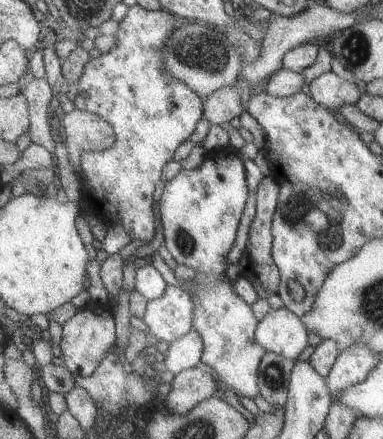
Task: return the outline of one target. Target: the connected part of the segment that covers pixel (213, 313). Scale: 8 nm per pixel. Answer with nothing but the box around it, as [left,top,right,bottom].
[159,150,267,400]

